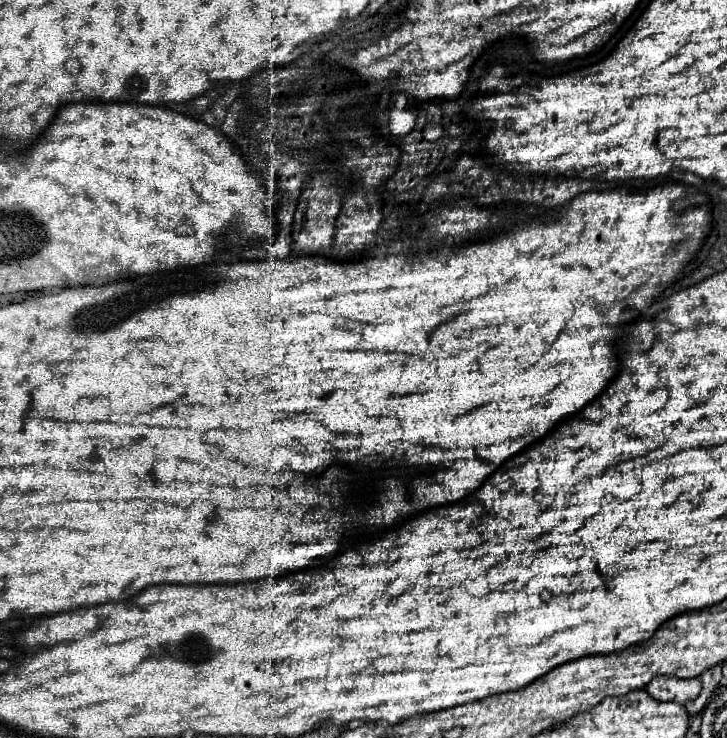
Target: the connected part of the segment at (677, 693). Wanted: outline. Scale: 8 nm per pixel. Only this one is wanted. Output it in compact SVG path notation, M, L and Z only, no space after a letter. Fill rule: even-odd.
M658 675L644 689L658 701L674 701L684 705L700 693L700 679L678 679Z

